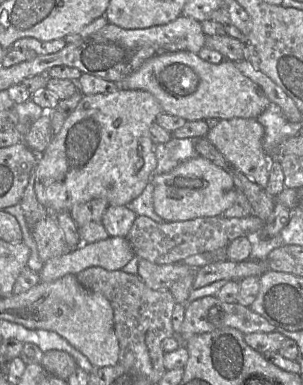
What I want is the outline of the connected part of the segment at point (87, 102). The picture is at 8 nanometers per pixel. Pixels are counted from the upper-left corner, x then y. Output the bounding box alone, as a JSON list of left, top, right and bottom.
[34,88,161,214]

